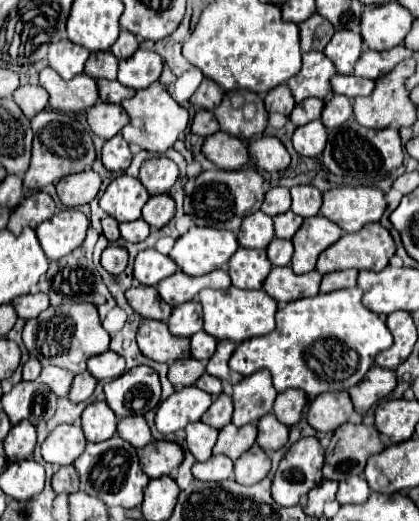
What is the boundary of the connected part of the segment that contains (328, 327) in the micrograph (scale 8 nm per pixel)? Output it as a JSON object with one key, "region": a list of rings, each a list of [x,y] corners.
{"region":[[[340,289],[286,303],[276,313],[276,329],[262,339],[240,343],[230,359],[230,369],[252,375],[258,369],[272,373],[274,389],[302,389],[312,397],[326,391],[348,391],[360,383],[374,365],[374,357],[392,345],[386,321],[362,305],[362,289]]]}

